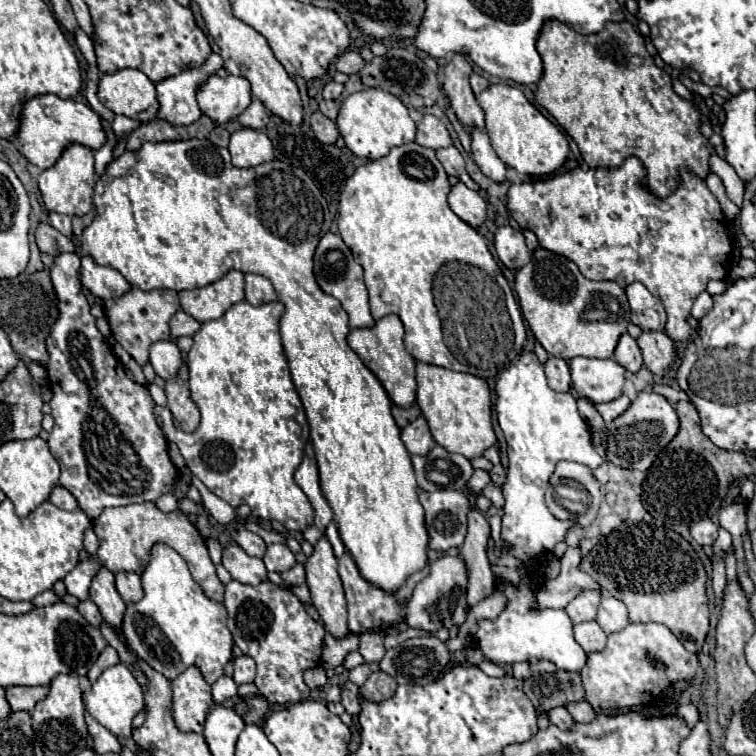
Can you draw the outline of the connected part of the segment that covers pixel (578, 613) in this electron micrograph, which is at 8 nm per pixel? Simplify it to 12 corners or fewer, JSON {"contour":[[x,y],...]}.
{"contour":[[585,590],[565,606],[573,624],[593,620],[601,594]]}

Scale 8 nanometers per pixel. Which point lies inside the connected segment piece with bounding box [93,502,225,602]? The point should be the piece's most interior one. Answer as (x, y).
(127, 534)

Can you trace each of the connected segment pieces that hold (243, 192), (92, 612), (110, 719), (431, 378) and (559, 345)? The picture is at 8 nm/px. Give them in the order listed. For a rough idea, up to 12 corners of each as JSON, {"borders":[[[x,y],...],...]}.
{"borders":[[[147,142],[83,250],[135,288],[261,274],[321,492],[369,584],[429,534],[391,400],[349,348],[303,168]],[[91,600],[79,602],[77,610],[93,624],[101,626],[101,614]],[[125,664],[87,694],[89,714],[117,738],[131,736],[143,692]],[[417,362],[435,442],[473,460],[497,442],[483,378]],[[543,248],[517,272],[531,332],[555,358],[611,358],[619,284]]]}

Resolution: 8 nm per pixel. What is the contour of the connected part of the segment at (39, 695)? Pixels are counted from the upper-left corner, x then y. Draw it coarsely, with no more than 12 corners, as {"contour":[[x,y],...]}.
{"contour":[[9,686],[13,710],[31,712],[49,694],[49,686]]}

